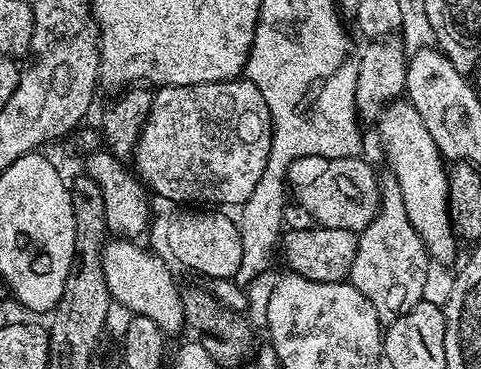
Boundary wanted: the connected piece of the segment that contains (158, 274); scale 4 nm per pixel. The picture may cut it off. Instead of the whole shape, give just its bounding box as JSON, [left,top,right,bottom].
[102,239,185,336]

